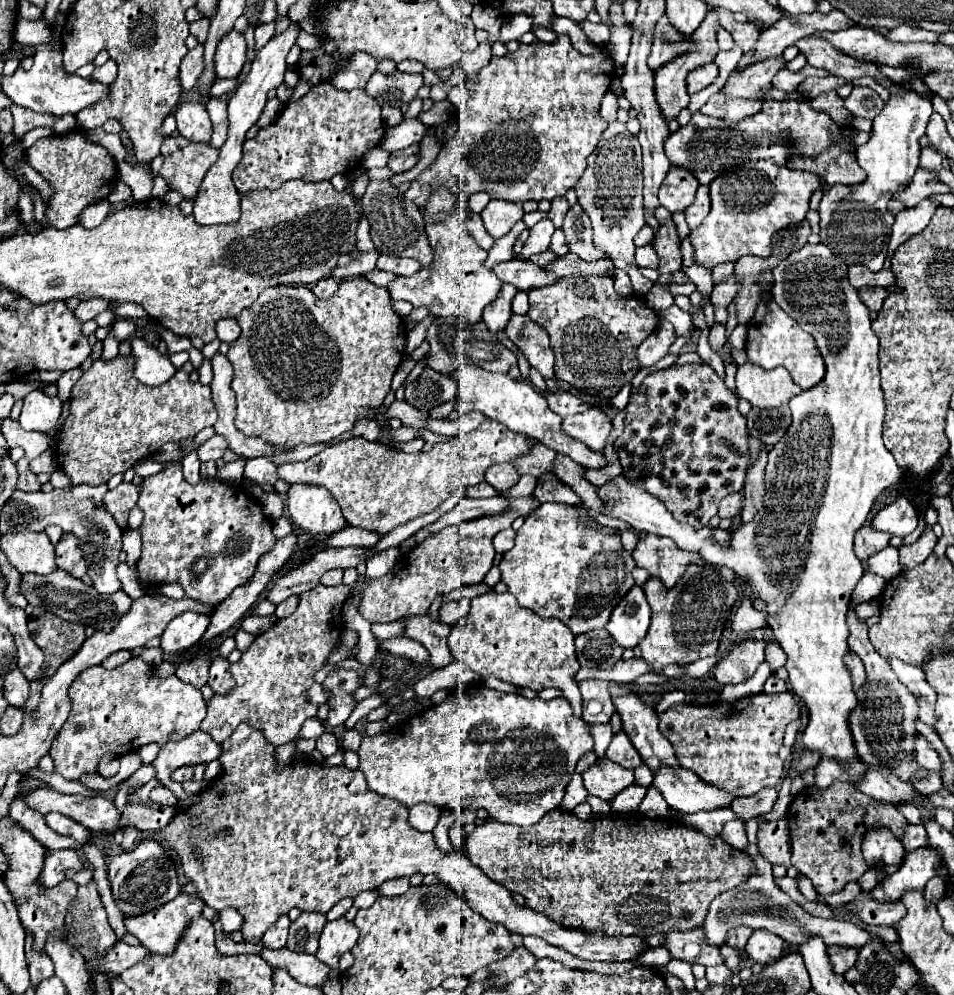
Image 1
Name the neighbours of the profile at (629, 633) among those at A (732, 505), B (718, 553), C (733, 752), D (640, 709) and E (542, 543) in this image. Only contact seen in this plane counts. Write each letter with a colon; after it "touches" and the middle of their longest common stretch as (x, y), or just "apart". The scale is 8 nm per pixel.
A: apart
B: apart
C: apart
D: apart
E: touches (617, 603)

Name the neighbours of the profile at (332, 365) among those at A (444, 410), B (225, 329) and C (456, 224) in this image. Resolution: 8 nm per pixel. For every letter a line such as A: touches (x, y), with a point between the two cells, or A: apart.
A: apart
B: touches (240, 330)
C: touches (388, 293)

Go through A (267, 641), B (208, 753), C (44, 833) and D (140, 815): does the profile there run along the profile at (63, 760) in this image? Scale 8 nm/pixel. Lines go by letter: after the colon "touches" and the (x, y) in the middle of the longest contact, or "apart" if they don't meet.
A: touches (204, 717)
B: touches (181, 738)
C: apart
D: apart

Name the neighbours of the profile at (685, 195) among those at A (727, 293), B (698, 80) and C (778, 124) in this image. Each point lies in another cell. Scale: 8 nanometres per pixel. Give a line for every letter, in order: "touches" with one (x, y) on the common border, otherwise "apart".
A: apart
B: apart
C: touches (689, 171)

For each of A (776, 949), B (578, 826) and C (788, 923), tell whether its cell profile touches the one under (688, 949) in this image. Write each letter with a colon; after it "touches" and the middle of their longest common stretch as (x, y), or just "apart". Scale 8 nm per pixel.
A: apart
B: touches (682, 930)
C: touches (706, 939)

